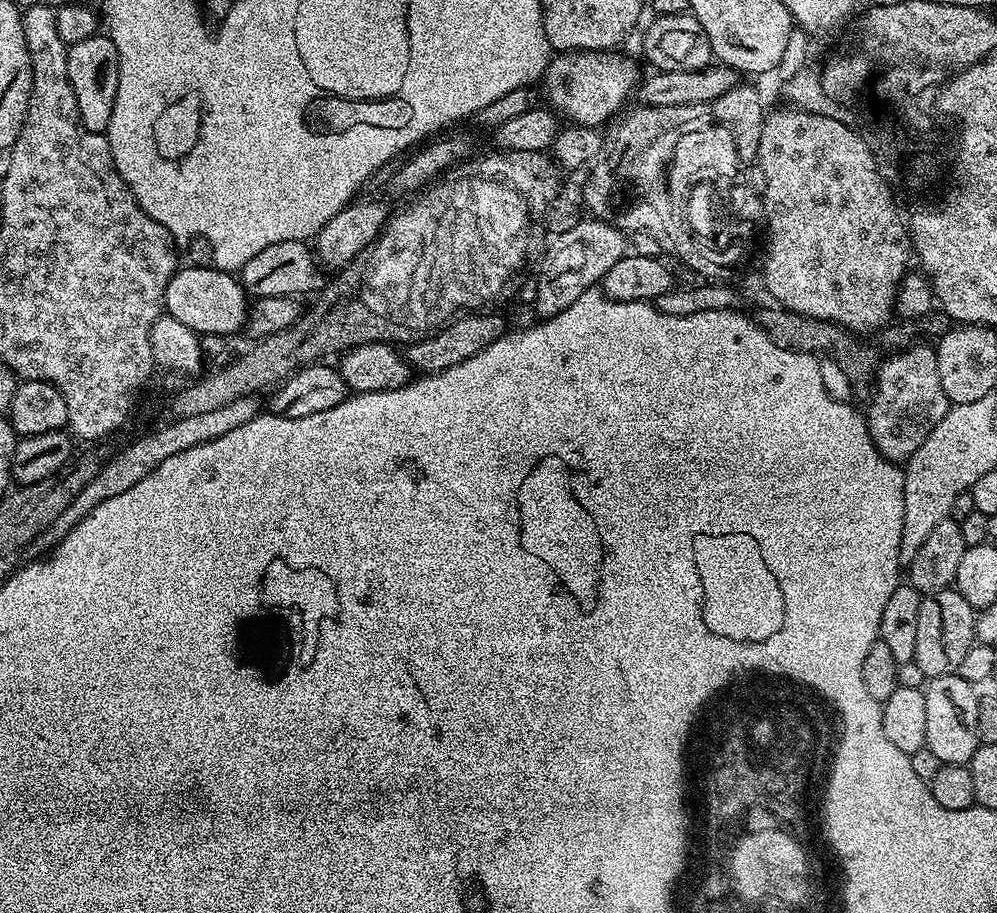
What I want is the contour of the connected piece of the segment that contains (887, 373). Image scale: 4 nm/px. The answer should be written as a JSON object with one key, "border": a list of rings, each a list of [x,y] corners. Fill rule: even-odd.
{"border":[[[912,344],[893,353],[884,361],[876,382],[876,392],[866,408],[865,420],[875,448],[887,460],[903,463],[912,456],[922,442],[948,413],[952,406],[942,388],[938,375],[935,349],[931,345]]]}

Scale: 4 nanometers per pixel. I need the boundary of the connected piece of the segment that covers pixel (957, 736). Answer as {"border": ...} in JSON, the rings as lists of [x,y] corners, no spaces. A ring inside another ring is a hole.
{"border":[[[933,676],[923,689],[926,698],[926,746],[940,759],[941,764],[968,764],[981,745],[978,734],[977,689],[961,676]]]}

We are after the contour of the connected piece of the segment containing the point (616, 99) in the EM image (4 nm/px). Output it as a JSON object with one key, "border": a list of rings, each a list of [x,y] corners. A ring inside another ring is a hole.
{"border":[[[609,50],[563,52],[555,55],[542,77],[545,100],[559,115],[565,114],[571,123],[580,126],[596,126],[611,121],[626,102],[628,95],[637,91],[642,71],[628,56]]]}

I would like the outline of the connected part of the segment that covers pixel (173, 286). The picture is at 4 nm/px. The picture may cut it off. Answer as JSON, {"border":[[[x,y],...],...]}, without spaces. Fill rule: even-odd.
{"border":[[[215,266],[208,268],[181,267],[170,278],[164,295],[167,315],[178,318],[182,326],[190,326],[198,334],[228,336],[245,327],[249,317],[250,300],[244,285],[231,272],[223,272]]]}

